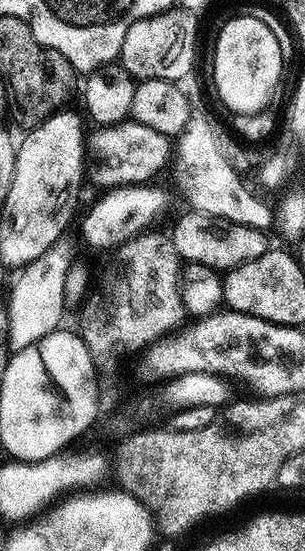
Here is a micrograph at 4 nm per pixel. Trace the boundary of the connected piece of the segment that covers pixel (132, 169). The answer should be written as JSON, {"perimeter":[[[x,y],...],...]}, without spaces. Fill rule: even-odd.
{"perimeter":[[[127,119],[120,125],[102,125],[87,137],[87,177],[102,190],[122,185],[141,185],[152,182],[153,176],[171,161],[171,141],[159,131],[151,131],[143,123]]]}

